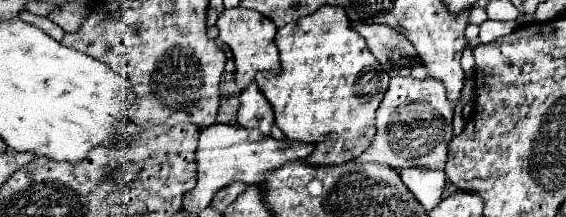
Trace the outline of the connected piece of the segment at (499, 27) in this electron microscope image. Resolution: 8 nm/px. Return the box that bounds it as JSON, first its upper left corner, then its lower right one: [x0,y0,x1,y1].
[480,20,518,44]

